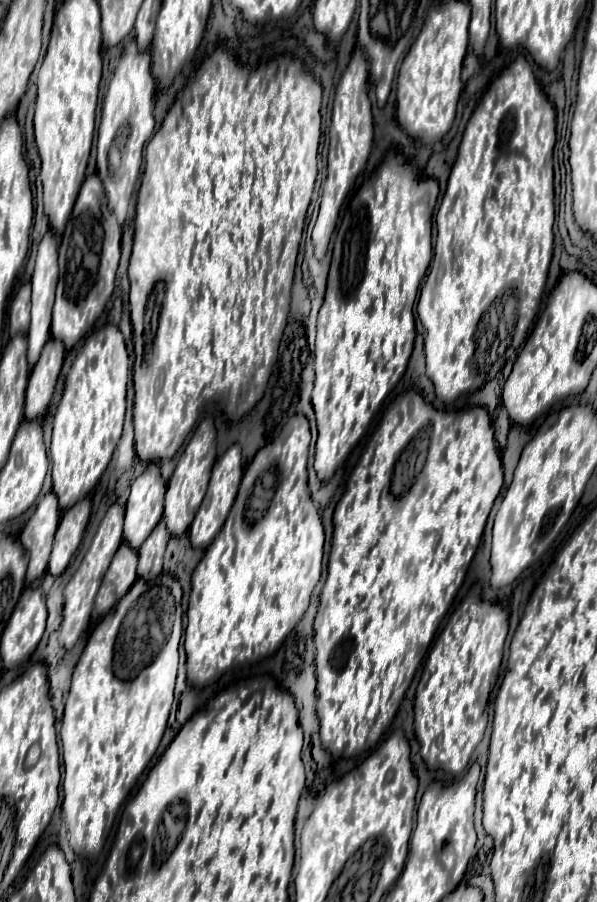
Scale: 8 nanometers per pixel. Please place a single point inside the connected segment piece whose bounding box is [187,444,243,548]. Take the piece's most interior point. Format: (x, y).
(227, 472)

